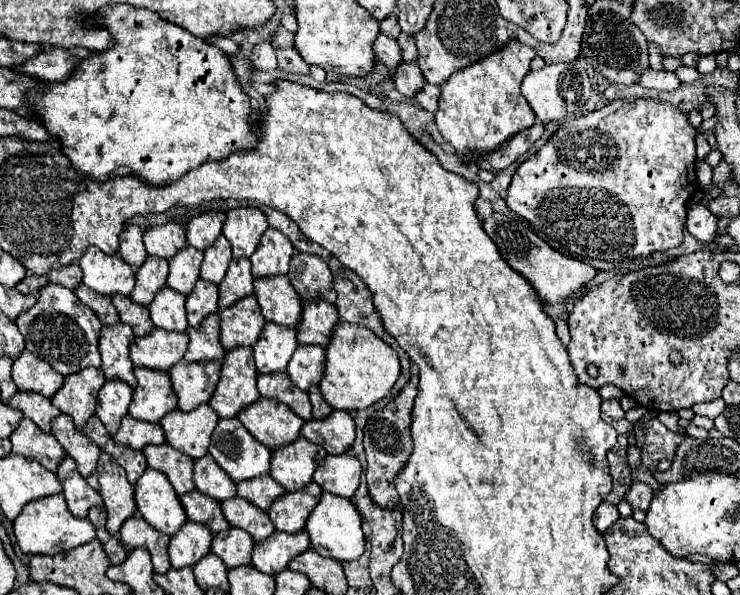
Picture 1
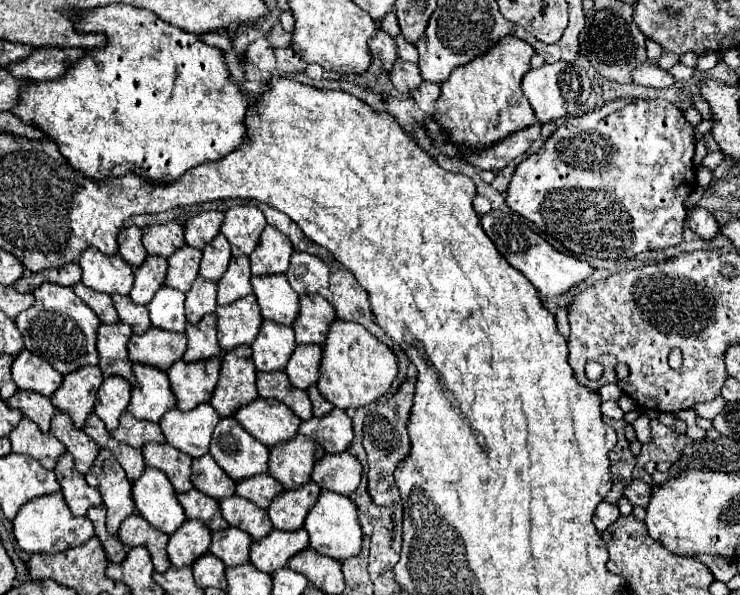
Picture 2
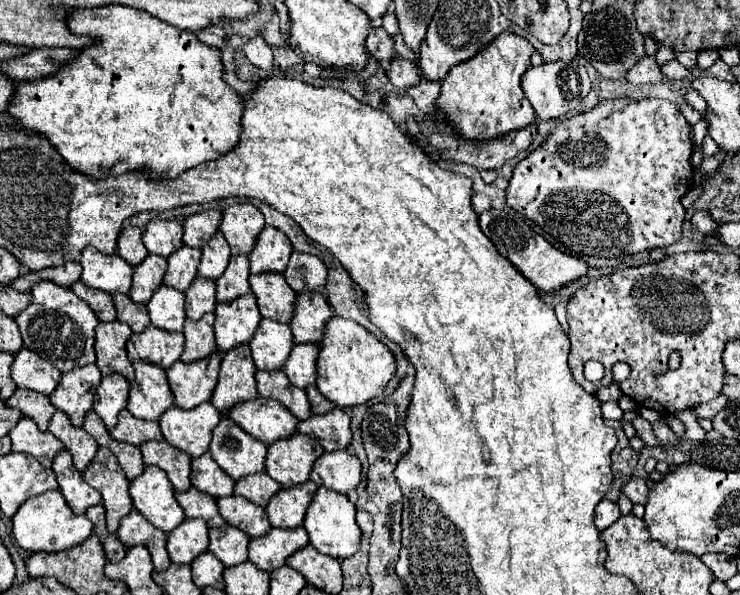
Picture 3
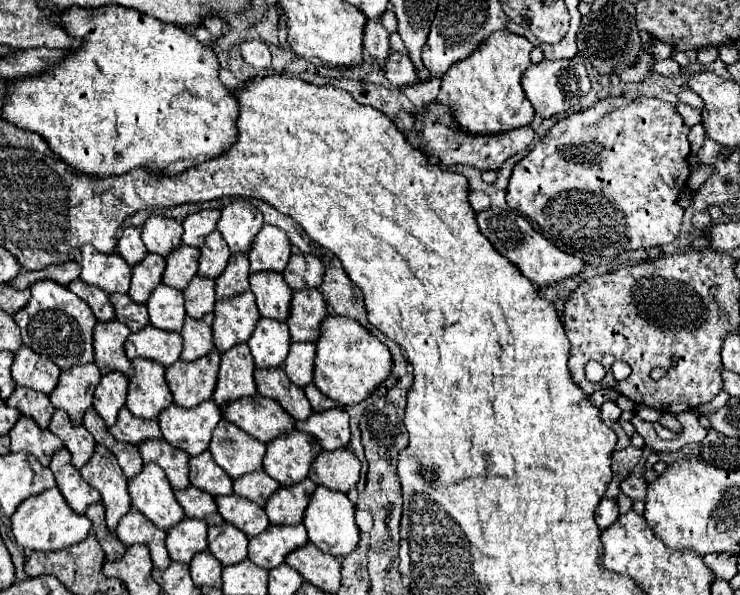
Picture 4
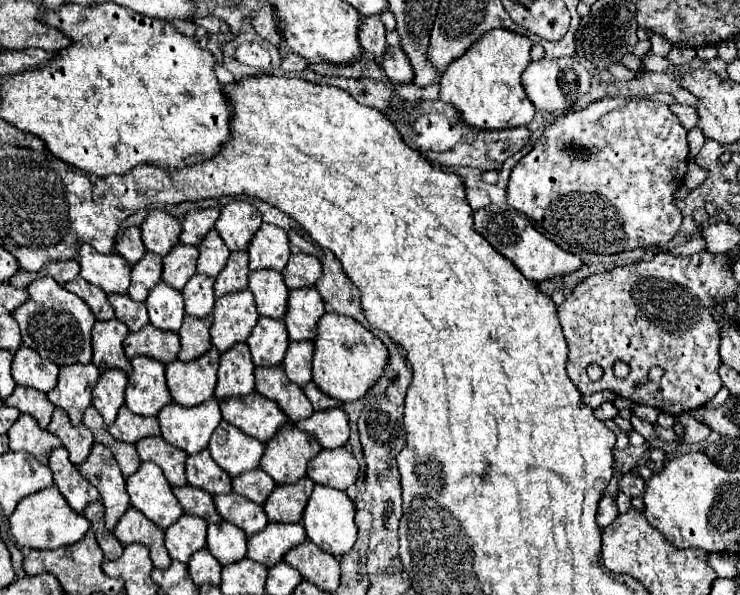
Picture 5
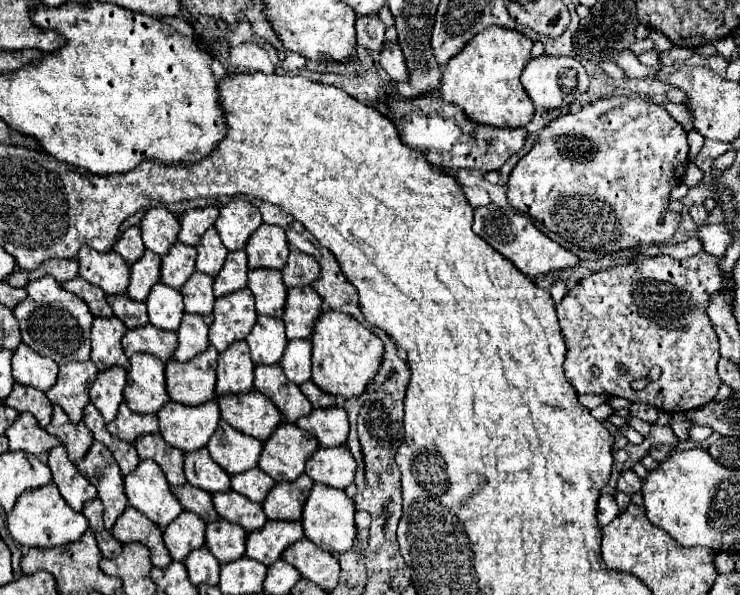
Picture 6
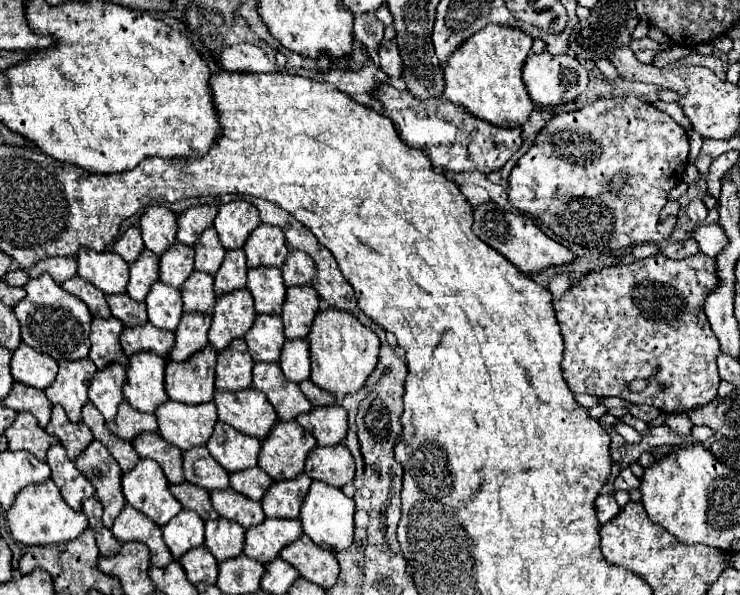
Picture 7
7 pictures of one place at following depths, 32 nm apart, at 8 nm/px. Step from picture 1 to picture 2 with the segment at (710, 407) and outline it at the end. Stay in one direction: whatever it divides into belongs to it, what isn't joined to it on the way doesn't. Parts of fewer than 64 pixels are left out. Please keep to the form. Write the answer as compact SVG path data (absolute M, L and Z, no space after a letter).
M720 396L720 398L716 398L716 400L712 400L712 402L704 402L704 404L696 404L696 416L702 416L702 418L710 418L710 420L714 420L722 410L724 410L724 398Z

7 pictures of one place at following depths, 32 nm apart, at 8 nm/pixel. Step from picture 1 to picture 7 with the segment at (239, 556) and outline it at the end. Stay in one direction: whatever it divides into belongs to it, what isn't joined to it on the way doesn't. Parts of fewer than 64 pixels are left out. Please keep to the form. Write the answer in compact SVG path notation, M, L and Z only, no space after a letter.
M218 518L206 522L206 546L218 562L226 562L232 556L244 552L244 528L232 520Z

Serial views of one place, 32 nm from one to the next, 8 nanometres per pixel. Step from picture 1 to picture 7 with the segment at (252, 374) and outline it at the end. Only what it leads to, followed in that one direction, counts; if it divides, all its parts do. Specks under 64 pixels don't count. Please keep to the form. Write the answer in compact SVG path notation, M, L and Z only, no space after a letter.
M234 340L224 352L218 352L216 390L238 392L252 386L252 358L244 340Z

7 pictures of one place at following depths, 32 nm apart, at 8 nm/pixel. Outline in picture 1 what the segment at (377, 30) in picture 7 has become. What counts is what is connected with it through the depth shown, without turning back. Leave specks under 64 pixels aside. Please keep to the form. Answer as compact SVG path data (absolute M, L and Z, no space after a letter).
M378 34L374 42L374 54L380 62L384 62L392 72L402 64L402 48L398 46L396 40L388 38L386 34Z

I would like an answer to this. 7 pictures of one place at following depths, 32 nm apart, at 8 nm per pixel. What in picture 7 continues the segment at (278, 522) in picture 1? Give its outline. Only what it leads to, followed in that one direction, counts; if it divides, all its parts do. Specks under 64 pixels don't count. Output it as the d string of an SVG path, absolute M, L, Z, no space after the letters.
M302 472L294 480L274 482L268 492L264 494L262 508L268 518L298 518L300 506L308 494L308 488L312 484L312 478Z

